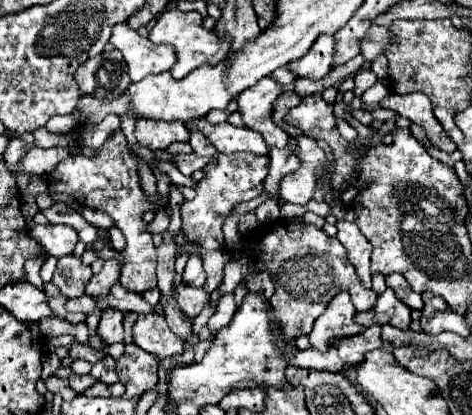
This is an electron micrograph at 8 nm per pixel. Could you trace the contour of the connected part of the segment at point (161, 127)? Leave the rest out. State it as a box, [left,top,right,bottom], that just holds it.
[135,118,189,150]

